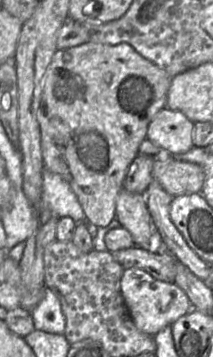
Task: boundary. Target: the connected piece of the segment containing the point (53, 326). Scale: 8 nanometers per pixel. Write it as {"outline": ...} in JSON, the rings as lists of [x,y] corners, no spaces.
{"outline":[[[45,288],[43,299],[31,311],[31,314],[36,330],[53,334],[65,333],[66,319],[61,303],[51,289]]]}

